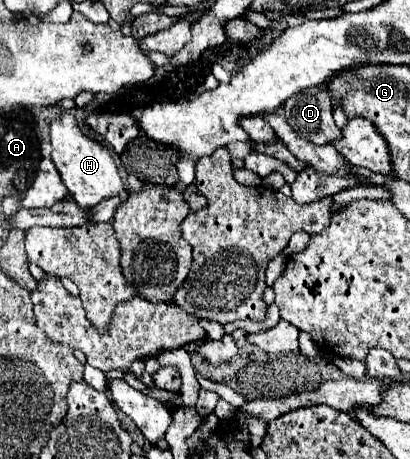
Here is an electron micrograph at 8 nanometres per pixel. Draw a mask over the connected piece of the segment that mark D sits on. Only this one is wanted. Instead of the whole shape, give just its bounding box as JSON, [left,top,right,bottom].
[283,86,341,144]

